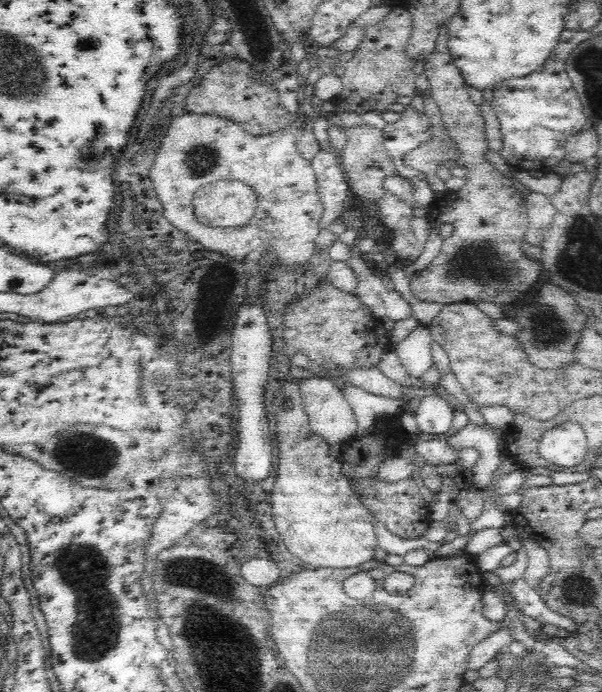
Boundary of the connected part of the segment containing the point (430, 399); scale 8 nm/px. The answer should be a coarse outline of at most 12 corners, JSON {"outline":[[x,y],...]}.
{"outline":[[421,393],[413,413],[422,433],[444,434],[455,410]]}

